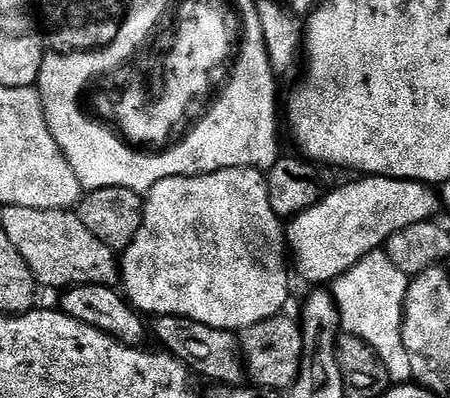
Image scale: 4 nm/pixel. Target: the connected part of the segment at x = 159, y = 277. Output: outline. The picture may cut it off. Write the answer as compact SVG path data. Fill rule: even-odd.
M221 168L215 172L203 171L196 176L173 176L156 182L150 191L145 193L142 205L142 221L140 230L136 230L136 238L120 256L120 288L131 308L147 317L183 316L196 322L204 322L204 326L223 328L226 332L237 333L248 326L256 326L256 322L264 322L268 318L279 315L292 298L290 292L290 272L288 267L288 249L286 247L286 229L283 221L272 210L272 202L268 202L268 186L266 177L256 168Z

